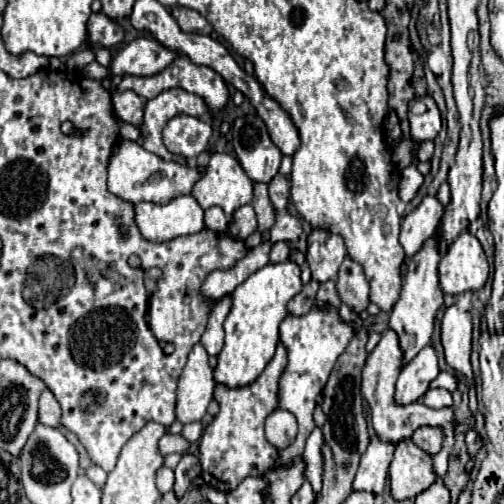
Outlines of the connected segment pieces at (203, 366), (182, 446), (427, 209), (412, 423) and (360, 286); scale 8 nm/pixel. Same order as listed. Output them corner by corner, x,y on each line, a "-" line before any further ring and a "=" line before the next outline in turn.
198,343
188,355
188,363
180,375
176,389
176,419
180,423
194,423
206,415
212,401
214,381
208,365
208,353
=
168,433
160,439
160,445
158,445
160,455
168,455
168,453
186,453
188,447
190,447
190,443
188,443
182,435
168,435
=
426,195
422,203
402,219
400,245
404,247
406,257
416,255
420,251
420,245
424,245
424,241
436,233
442,215
444,205
438,201
438,197
=
392,329
382,331
378,345
374,347
374,351
368,355
364,371
362,371
362,395
370,405
370,413
372,413
372,425
376,435
382,441
392,441
392,443
400,443
402,439
410,437
416,427
420,425
438,425
444,429
445,439
442,449
433,456
433,467
437,476
442,477
446,473
449,465
450,453
452,453
455,444
455,433
452,431
452,407
444,407
444,409
430,409
426,405
420,403
412,403
412,405
396,405
396,377
400,373
400,361
402,361
402,351
398,345
398,335
=
346,257
340,265
336,289
342,297
342,301
348,303
350,307
354,307
358,313
368,307
368,291
370,291
368,279
364,275
364,269
350,257

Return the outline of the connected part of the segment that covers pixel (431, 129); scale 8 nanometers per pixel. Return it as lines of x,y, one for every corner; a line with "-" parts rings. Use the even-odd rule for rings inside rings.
424,95
422,101
426,103
426,111
422,115
408,113
408,119
410,119
410,135
418,143
428,141
428,139
434,139
440,133
440,127
442,127
440,111
438,111
436,101
432,99
432,95

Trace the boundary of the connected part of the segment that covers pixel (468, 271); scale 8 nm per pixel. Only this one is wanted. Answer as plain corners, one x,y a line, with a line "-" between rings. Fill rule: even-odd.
468,231
452,243
438,265
438,279
444,293
460,295
464,291
480,291
488,281
488,261
480,241

